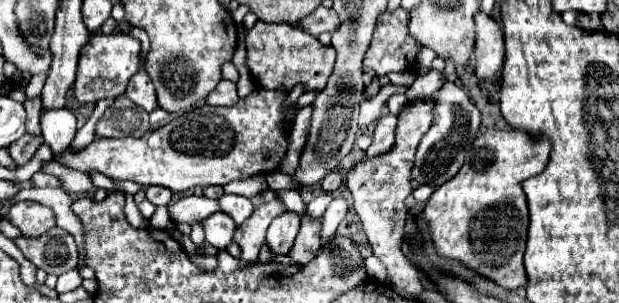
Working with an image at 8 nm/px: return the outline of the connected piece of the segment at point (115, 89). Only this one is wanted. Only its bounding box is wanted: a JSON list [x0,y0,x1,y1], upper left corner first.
[74,34,140,104]

